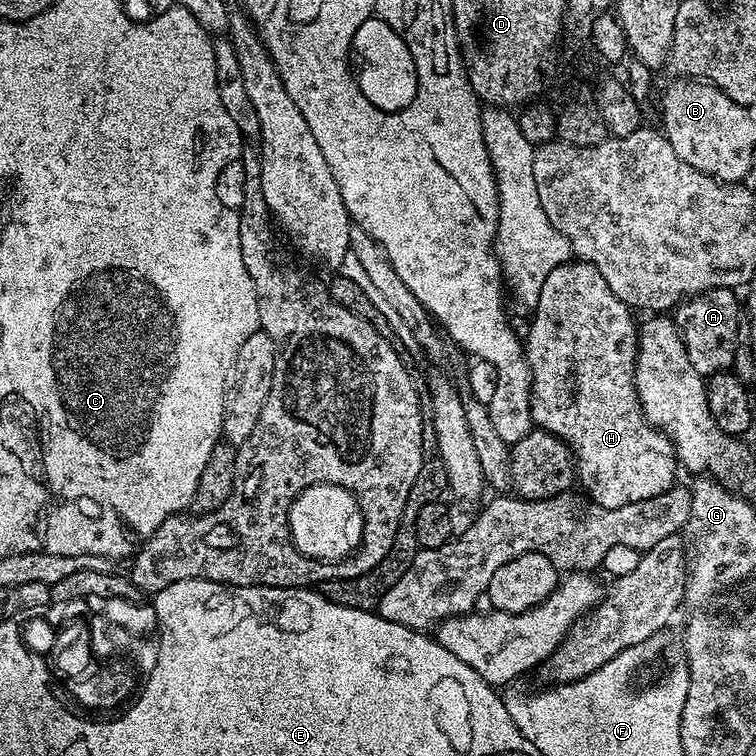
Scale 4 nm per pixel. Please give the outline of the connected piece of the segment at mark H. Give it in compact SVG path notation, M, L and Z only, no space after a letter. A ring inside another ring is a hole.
M569 262L550 270L546 282L542 282L542 294L538 294L538 302L534 309L536 317L528 328L528 340L523 341L524 356L528 360L528 366L532 370L532 422L537 429L554 434L562 442L566 442L572 449L578 484L586 493L589 500L604 508L616 508L627 506L630 503L642 502L644 499L654 498L667 491L677 483L676 468L678 461L674 446L668 437L648 423L644 412L640 408L640 399L636 393L636 338L638 335L638 320L635 320L633 309L629 308L606 286L606 278L598 274L593 264L583 262Z

